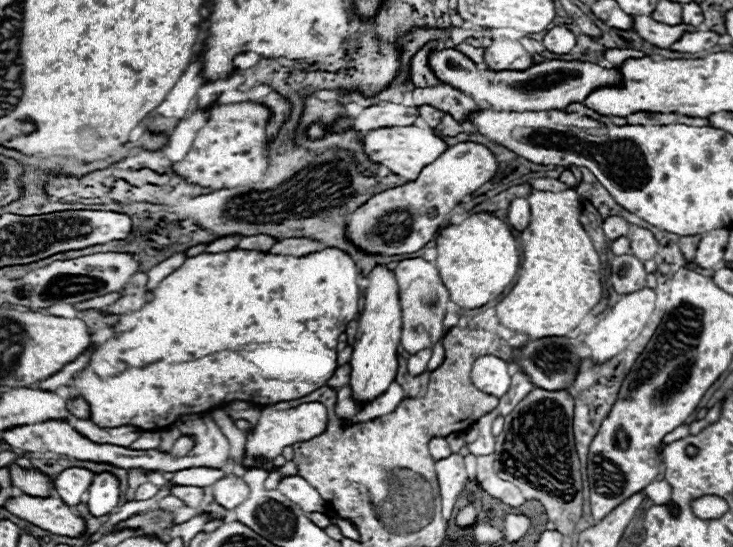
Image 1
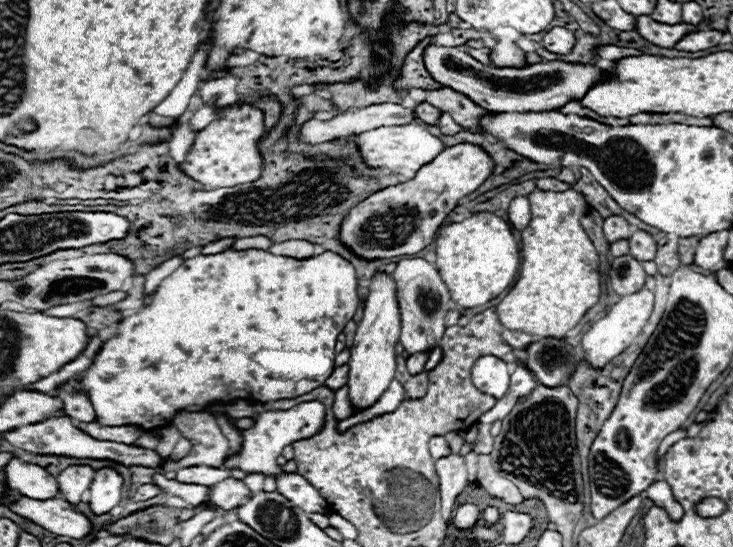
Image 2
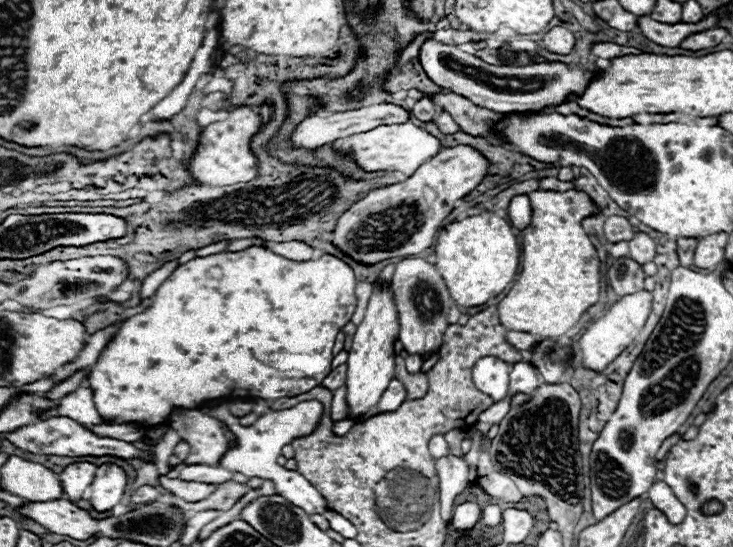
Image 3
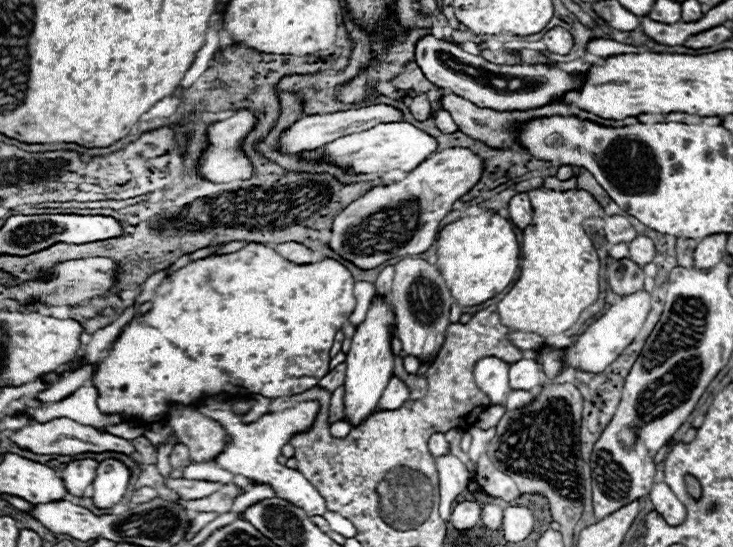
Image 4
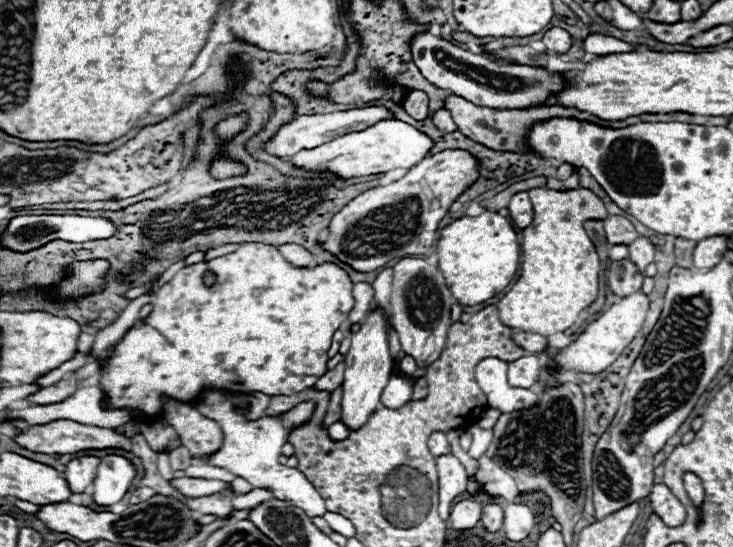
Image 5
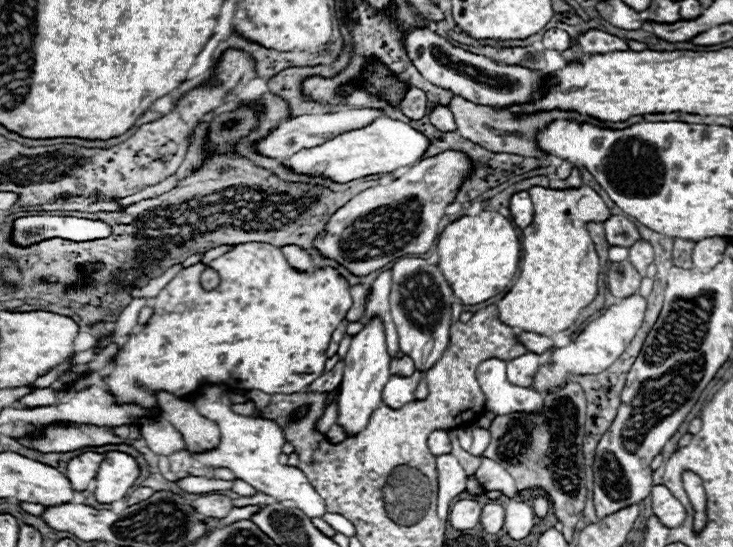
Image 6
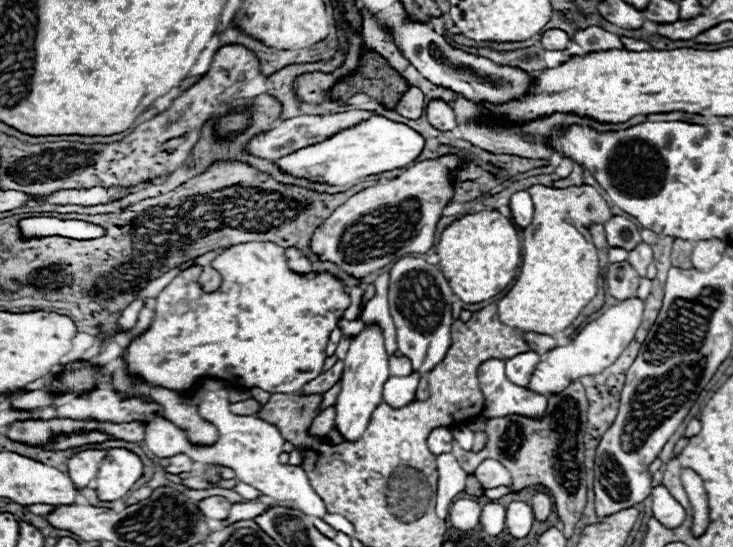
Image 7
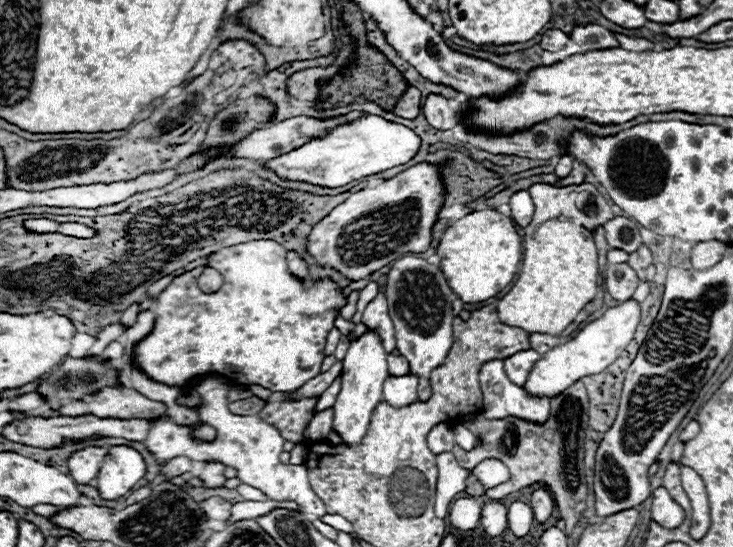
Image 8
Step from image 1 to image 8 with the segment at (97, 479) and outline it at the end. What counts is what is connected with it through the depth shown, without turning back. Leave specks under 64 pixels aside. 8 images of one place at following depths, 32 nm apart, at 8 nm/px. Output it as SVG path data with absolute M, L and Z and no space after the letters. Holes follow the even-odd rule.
M112 446L96 476L100 496L116 500L128 494L145 473L146 462L138 450L130 446Z

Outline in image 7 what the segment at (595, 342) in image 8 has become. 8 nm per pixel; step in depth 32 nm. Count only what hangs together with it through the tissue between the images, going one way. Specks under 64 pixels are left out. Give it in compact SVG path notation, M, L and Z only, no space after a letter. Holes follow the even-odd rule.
M628 298L628 300L608 308L598 320L584 326L582 332L570 344L558 346L558 348L552 348L550 352L546 352L546 360L538 362L526 388L530 392L550 396L550 394L562 392L564 388L570 386L570 382L574 382L580 376L600 374L602 370L606 370L610 364L614 364L614 360L622 354L622 350L634 338L640 322L642 322L642 310L644 310L642 300L638 300L638 298Z

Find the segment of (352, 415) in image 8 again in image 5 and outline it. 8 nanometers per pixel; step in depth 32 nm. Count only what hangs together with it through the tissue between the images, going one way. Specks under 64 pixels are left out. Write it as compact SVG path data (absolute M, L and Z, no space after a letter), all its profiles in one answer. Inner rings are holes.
M372 312L362 322L362 328L352 336L350 352L344 356L346 370L344 370L344 382L342 382L342 416L340 422L348 426L348 430L360 430L370 414L380 408L380 396L386 386L386 382L392 376L392 356L388 352L388 340L386 340L386 318L384 314Z

